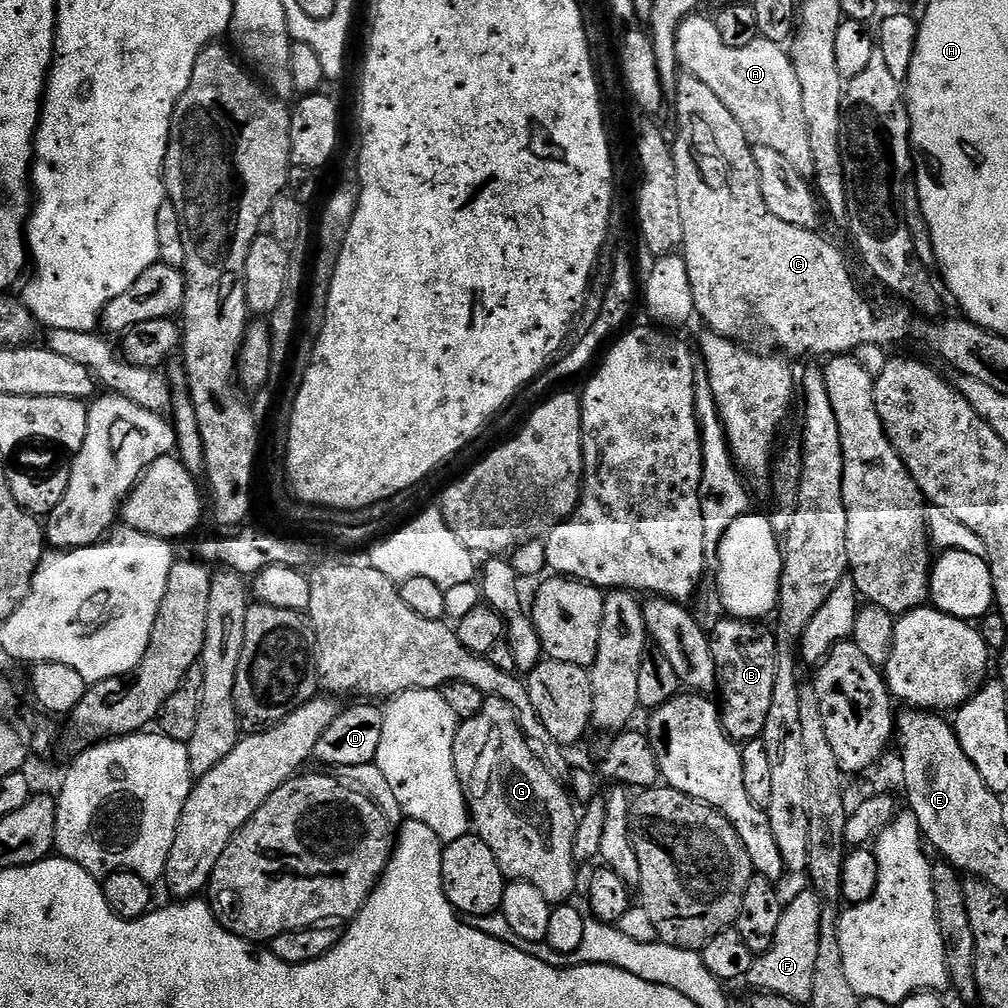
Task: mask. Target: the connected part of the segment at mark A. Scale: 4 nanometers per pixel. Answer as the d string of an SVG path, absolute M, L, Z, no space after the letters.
M693 14L676 32L680 67L696 76L722 102L742 126L753 145L770 146L804 176L814 177L814 158L810 155L810 134L806 130L806 113L802 111L802 86L792 65L791 55L781 45L766 39L750 46L728 48L716 29L715 19Z

